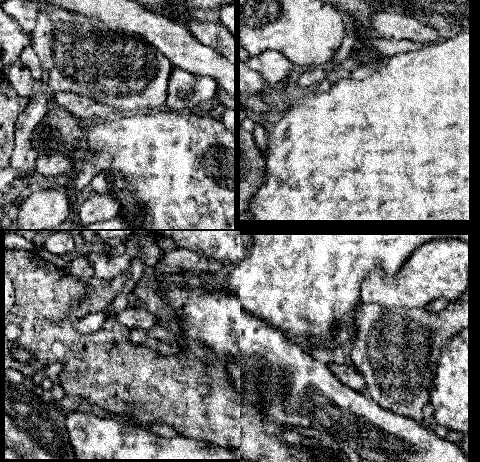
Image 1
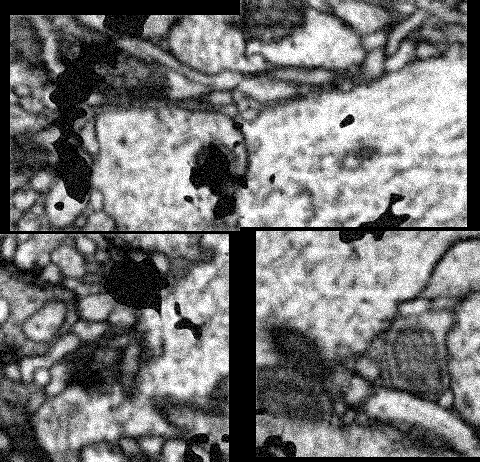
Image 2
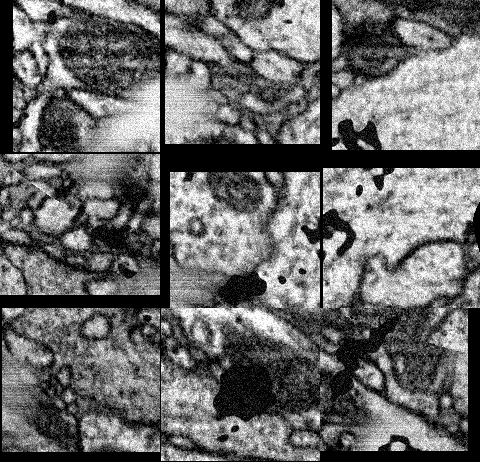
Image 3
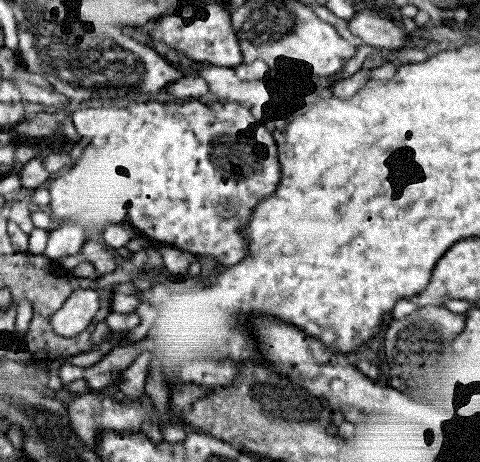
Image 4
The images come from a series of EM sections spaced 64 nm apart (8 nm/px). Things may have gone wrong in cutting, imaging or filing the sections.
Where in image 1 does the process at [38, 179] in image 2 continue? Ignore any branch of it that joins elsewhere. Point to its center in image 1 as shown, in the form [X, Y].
[57, 164]

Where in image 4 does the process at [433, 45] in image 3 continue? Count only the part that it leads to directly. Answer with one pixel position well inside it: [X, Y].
[372, 29]

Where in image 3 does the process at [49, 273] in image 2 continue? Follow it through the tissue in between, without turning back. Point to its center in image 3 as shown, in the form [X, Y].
[97, 263]

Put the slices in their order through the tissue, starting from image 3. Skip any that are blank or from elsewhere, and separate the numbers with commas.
3, 1, 4, 2

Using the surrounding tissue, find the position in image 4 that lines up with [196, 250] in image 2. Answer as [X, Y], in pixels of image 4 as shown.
[223, 245]

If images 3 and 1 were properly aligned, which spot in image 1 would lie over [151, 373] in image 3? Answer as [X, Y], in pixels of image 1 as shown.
[140, 374]

